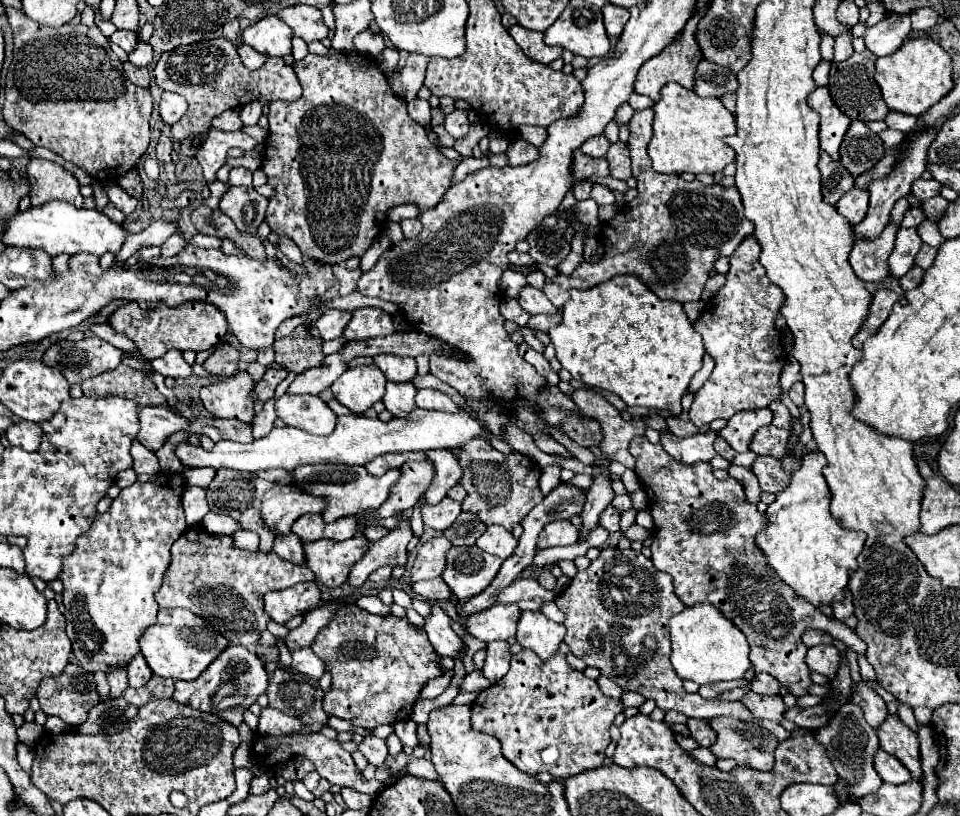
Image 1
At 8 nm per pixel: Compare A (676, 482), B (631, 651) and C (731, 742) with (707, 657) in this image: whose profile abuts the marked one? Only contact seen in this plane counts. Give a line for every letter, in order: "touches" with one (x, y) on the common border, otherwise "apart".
A: touches (730, 621)
B: touches (671, 646)
C: apart

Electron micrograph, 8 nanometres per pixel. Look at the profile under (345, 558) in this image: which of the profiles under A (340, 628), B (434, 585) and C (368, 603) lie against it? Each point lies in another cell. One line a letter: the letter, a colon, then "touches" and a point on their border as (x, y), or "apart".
A: apart
B: apart
C: apart

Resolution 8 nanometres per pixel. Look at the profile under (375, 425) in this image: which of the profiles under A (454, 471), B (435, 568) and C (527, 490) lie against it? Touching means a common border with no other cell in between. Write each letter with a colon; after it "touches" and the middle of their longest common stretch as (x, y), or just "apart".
A: touches (438, 450)
B: apart
C: touches (475, 439)

